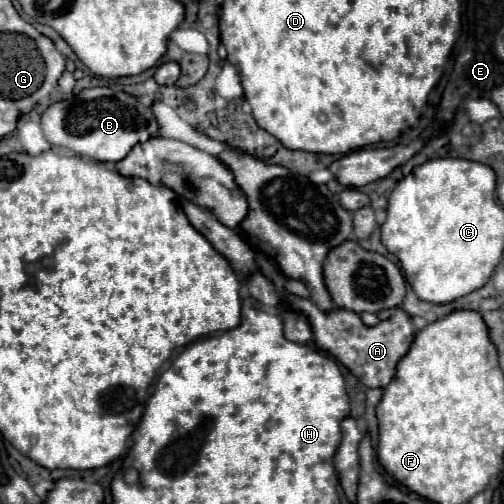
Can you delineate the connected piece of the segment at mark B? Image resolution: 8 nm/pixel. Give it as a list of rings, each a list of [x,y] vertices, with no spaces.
[[[93,87],[81,91],[75,99],[57,101],[41,115],[41,129],[51,145],[67,147],[81,157],[95,161],[121,161],[135,143],[143,143],[159,133],[157,119],[133,95],[113,91],[109,87]]]

